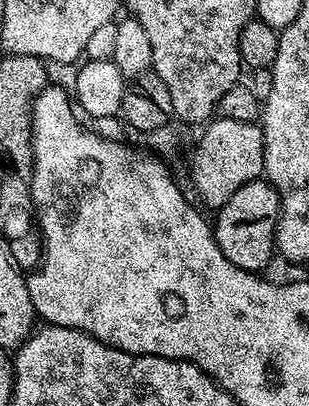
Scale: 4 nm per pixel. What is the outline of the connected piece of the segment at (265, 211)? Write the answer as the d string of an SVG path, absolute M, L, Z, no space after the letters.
M259 179L252 183L244 183L228 203L224 203L216 211L218 218L213 218L214 238L224 251L224 259L236 263L236 267L251 271L262 271L262 268L276 257L274 236L280 215L280 199L270 182Z

